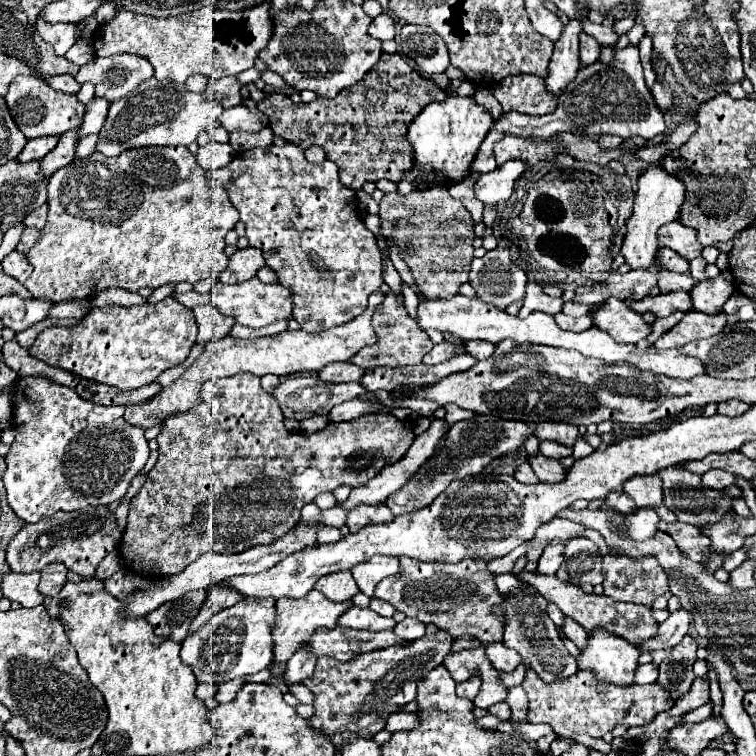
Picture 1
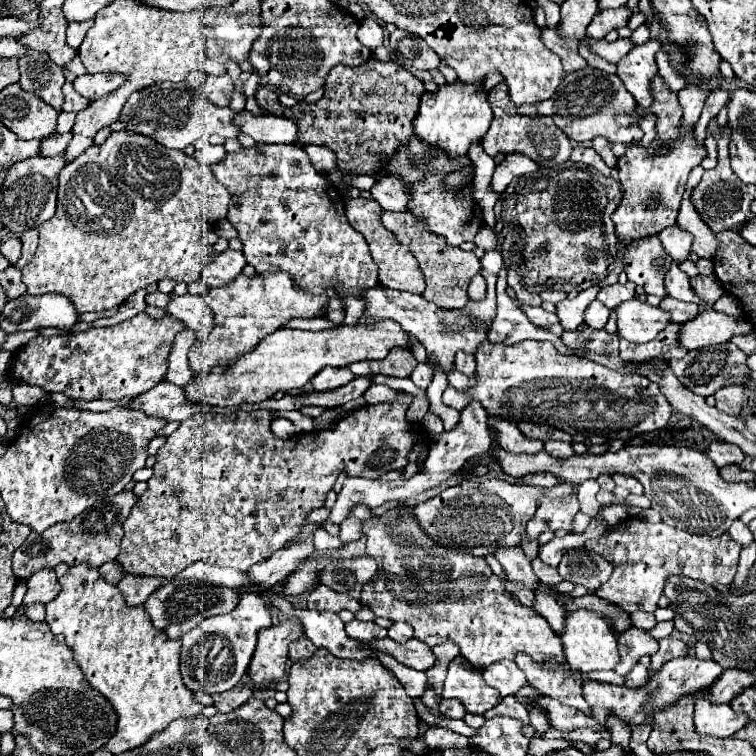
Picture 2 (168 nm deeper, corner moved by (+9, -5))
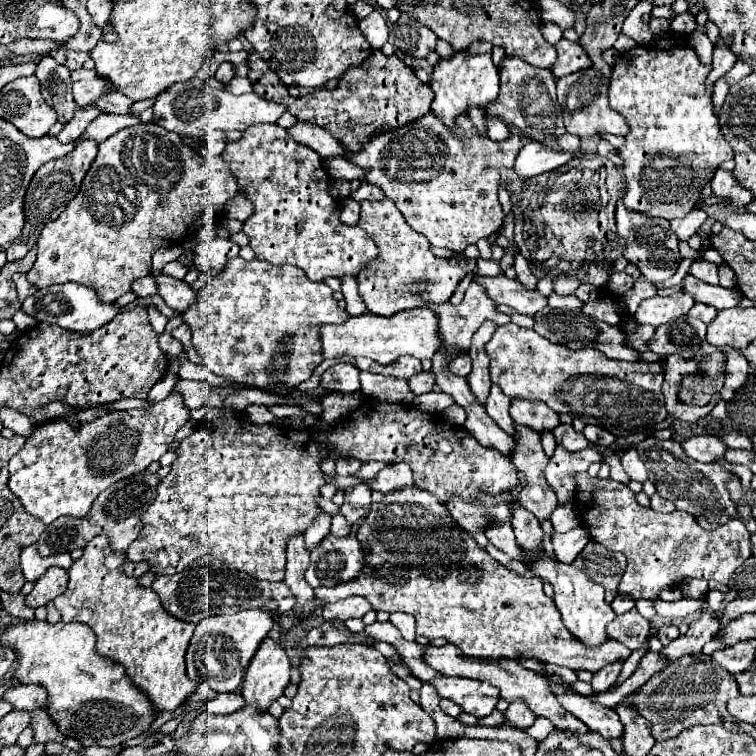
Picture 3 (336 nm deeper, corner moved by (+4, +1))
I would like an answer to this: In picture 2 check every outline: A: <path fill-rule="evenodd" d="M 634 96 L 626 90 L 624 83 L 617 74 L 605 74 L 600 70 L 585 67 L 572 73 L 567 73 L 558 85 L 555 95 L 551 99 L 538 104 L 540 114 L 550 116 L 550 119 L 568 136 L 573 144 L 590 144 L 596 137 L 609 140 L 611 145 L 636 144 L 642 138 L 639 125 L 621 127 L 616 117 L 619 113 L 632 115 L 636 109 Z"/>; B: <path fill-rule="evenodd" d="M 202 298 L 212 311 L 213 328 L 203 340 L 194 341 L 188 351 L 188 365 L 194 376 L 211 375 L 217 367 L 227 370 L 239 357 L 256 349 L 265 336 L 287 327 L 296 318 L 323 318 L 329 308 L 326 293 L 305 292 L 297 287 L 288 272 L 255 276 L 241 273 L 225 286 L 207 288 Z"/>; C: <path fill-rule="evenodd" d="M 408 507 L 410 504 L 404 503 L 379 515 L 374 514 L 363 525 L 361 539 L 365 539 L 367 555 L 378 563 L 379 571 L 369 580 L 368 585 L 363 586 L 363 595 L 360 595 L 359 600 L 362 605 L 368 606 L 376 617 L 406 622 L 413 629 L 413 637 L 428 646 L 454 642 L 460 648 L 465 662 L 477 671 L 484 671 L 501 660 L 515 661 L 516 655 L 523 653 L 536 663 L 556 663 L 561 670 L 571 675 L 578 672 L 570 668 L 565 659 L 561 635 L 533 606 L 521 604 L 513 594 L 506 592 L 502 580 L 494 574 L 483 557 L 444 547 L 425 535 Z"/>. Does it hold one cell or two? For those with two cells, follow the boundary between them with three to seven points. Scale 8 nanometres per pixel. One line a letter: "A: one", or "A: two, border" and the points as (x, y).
A: one
B: one
C: one

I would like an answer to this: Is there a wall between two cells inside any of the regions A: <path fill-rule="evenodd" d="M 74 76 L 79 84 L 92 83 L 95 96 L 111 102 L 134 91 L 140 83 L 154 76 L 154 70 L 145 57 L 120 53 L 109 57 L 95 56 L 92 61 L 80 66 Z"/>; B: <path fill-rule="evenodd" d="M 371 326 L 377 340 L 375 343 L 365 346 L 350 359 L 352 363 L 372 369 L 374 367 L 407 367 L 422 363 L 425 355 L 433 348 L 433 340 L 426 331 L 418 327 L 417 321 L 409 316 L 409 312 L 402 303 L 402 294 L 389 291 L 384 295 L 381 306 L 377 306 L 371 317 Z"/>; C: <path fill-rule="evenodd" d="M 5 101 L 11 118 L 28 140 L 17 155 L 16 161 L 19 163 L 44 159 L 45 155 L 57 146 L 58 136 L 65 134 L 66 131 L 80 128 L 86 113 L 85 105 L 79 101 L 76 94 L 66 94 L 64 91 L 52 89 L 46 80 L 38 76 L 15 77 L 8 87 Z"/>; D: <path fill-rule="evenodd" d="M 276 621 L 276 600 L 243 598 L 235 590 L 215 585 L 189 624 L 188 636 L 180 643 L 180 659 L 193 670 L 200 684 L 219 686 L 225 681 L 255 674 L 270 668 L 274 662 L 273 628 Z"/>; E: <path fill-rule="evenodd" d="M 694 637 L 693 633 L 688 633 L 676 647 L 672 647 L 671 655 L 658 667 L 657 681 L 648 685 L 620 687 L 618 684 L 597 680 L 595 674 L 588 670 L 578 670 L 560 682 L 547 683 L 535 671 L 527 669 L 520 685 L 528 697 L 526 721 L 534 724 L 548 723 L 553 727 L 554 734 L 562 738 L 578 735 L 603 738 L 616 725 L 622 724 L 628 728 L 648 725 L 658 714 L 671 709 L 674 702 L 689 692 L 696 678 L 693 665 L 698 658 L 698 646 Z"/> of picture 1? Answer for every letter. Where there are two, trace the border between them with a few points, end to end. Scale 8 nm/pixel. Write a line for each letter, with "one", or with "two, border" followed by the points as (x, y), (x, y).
A: one
B: one
C: two, border (57, 136), (38, 136), (28, 140)
D: two, border (243, 599), (231, 606), (227, 606), (223, 610), (217, 611), (203, 626), (188, 635)
E: two, border (656, 681), (669, 693), (674, 701)

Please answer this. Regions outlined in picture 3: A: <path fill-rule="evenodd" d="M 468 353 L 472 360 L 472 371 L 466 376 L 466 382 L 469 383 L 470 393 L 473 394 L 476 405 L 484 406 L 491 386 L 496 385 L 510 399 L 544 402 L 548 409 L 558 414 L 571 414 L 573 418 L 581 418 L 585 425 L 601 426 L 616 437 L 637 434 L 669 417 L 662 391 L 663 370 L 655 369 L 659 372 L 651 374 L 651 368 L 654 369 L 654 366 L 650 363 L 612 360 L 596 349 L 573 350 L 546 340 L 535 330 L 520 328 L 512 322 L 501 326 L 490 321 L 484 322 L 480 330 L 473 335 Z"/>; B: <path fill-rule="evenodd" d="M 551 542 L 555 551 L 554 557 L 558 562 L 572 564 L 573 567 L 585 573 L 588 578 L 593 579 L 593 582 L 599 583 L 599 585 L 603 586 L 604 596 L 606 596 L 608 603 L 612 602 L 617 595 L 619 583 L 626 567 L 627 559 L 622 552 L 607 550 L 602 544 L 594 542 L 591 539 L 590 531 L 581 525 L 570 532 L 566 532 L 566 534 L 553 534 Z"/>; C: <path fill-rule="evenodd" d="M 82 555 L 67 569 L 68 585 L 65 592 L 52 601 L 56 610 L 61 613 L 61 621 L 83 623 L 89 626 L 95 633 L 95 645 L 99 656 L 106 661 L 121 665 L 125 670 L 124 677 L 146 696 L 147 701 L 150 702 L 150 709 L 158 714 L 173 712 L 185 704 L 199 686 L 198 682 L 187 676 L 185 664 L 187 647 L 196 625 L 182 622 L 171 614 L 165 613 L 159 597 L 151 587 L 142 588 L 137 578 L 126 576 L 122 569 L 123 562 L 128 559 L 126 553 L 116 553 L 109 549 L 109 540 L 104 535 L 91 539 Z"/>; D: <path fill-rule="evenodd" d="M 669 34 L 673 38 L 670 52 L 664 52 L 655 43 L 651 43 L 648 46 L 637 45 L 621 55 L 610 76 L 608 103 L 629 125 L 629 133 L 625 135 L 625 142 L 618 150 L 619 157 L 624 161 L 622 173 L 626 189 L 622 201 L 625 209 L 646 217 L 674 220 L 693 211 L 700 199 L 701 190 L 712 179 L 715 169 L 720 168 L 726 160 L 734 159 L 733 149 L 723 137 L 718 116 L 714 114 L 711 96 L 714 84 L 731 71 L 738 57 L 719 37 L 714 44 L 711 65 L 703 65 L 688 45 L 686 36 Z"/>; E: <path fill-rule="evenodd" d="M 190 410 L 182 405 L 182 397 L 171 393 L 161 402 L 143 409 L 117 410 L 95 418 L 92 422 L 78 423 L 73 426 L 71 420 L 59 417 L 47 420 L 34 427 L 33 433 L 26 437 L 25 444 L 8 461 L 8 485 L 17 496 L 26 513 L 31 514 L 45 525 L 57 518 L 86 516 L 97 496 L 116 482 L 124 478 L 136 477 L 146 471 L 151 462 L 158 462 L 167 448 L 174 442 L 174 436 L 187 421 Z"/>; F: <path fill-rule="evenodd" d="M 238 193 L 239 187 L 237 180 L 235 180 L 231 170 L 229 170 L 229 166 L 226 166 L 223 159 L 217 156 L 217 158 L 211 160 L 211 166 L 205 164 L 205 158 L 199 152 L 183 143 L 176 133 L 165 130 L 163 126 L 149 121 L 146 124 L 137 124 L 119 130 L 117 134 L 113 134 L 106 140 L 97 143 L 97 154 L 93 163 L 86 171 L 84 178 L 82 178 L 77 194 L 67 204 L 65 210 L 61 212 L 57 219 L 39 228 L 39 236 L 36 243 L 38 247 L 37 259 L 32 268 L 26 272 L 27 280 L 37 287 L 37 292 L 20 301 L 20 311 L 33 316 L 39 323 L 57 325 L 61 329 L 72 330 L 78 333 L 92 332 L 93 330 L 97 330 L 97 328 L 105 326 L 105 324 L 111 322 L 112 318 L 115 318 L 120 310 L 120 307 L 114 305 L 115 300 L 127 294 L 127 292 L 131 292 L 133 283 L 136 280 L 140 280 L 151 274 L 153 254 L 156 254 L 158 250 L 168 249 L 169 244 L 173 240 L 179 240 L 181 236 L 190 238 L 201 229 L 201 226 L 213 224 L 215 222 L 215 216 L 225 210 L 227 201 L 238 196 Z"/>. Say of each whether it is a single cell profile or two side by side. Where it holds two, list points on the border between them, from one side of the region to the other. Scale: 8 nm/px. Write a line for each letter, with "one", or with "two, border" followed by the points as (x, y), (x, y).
A: two, border (498, 326), (484, 344), (484, 352), (489, 359), (489, 378), (492, 384)
B: two, border (591, 540), (580, 550), (572, 560), (572, 563)
C: one
D: two, border (710, 65), (705, 75), (704, 85), (712, 89)
E: one
F: two, border (37, 289), (52, 283), (75, 282), (91, 288), (101, 301), (113, 303)

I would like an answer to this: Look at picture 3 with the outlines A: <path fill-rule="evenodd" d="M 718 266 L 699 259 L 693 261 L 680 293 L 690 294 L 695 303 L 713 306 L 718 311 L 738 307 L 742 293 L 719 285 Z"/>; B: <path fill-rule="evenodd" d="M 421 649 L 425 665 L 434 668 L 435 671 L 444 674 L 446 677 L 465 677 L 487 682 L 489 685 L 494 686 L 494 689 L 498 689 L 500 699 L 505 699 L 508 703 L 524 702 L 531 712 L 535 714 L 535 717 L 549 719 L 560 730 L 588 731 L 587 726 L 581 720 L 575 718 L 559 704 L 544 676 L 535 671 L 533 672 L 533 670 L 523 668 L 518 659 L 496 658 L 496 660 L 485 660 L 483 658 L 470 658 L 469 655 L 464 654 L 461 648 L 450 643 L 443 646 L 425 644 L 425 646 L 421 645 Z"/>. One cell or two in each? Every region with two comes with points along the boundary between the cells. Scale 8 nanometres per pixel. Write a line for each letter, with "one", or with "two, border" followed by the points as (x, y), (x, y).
A: two, border (689, 274), (705, 282), (718, 285)
B: one

